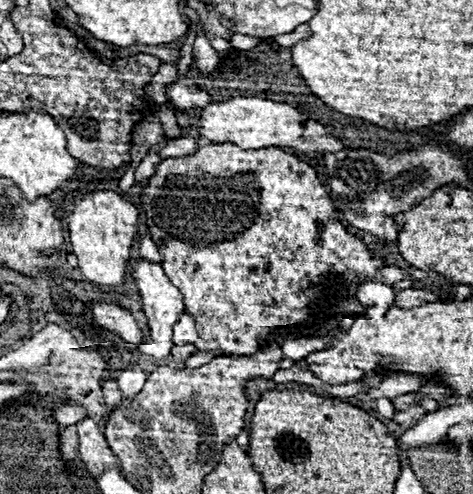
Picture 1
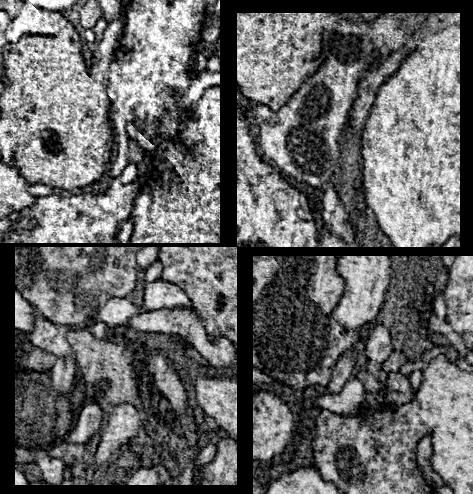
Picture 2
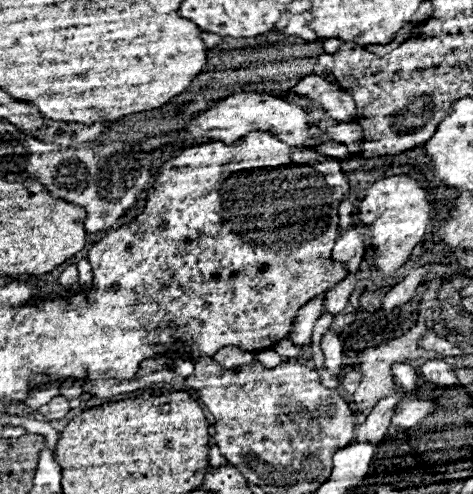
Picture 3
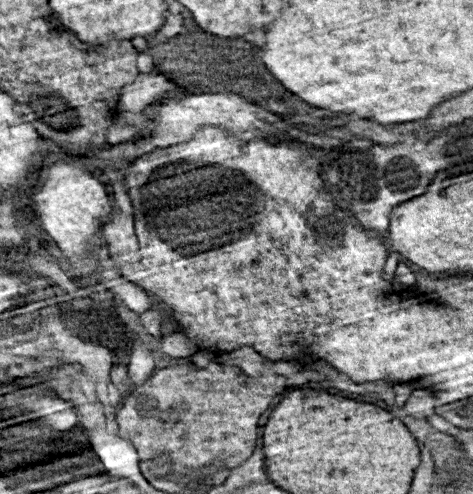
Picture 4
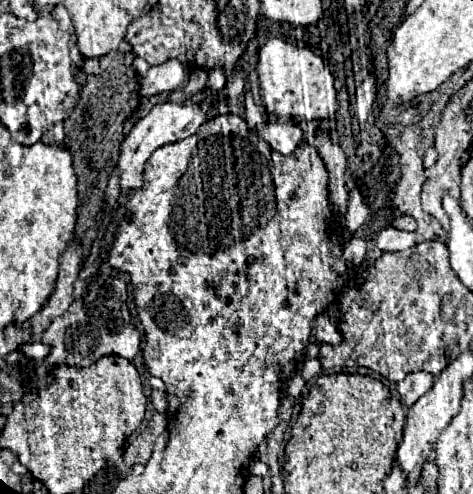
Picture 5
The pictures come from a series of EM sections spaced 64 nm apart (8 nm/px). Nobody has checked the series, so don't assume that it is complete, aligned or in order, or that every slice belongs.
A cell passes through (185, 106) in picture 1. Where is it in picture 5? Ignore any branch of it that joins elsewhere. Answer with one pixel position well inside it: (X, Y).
(173, 75)

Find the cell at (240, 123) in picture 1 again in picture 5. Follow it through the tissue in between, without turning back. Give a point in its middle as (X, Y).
(172, 122)

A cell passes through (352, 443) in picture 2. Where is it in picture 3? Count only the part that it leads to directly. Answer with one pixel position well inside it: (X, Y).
(401, 96)

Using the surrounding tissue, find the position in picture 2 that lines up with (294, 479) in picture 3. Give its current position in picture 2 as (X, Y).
(23, 255)

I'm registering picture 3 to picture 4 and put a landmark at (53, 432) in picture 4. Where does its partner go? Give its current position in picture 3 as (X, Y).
(419, 432)

